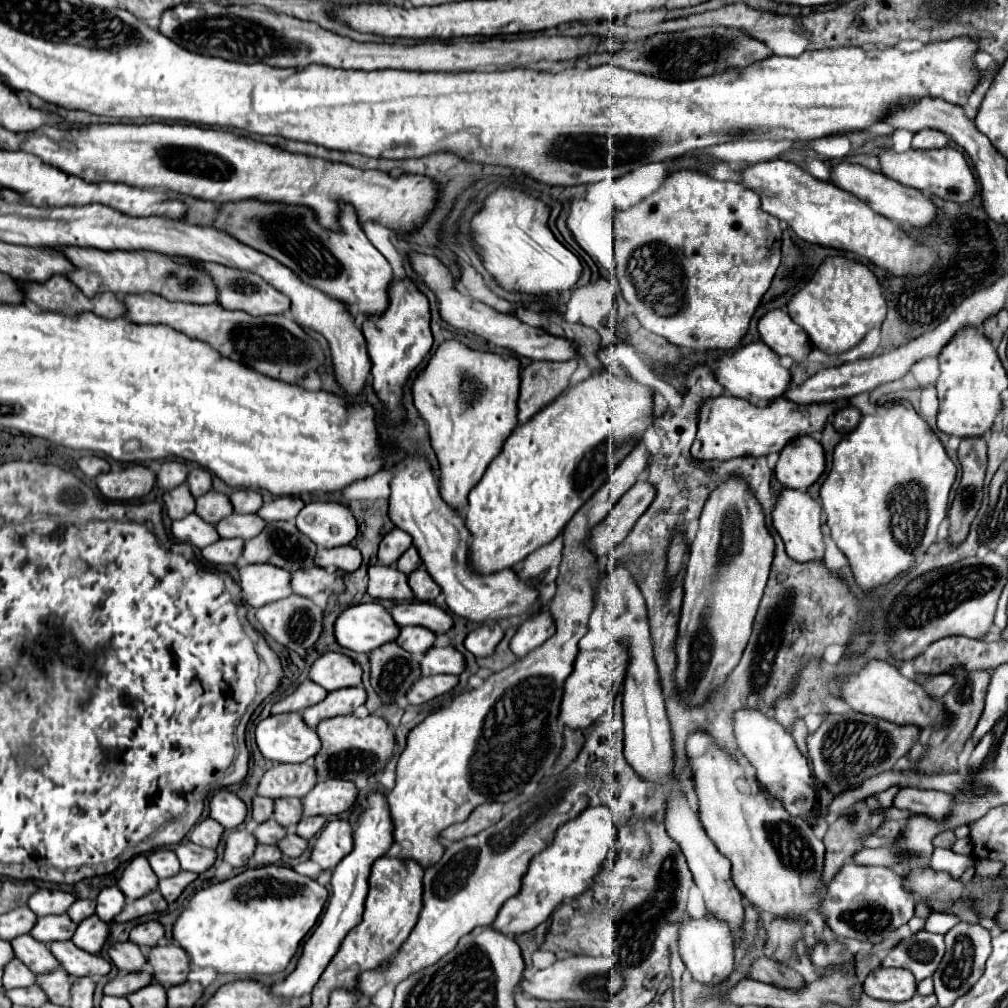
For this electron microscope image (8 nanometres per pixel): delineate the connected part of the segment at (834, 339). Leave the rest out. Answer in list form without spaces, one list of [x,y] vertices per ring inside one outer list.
[[[847,256],[825,258],[803,288],[797,288],[789,298],[787,308],[789,316],[809,334],[811,344],[825,354],[851,350],[871,328],[885,320],[887,312],[885,296],[875,274],[859,260]]]

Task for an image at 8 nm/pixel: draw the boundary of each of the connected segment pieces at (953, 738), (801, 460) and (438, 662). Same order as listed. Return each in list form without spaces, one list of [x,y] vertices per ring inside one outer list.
[[[969,672],[967,678],[959,680],[953,690],[949,694],[945,694],[943,704],[945,708],[949,708],[949,712],[953,712],[953,720],[949,720],[949,724],[945,724],[945,728],[935,728],[927,748],[925,748],[925,758],[917,764],[917,770],[925,772],[925,774],[937,774],[937,772],[953,772],[957,770],[957,756],[963,750],[963,744],[969,740],[973,728],[977,726],[977,720],[983,712],[983,700],[987,694],[987,686],[989,686],[989,672]]]
[[[797,436],[779,452],[775,478],[785,488],[807,490],[825,470],[825,454],[821,444],[811,436]]]
[[[433,646],[421,658],[421,672],[423,672],[423,676],[461,674],[463,668],[465,668],[463,654],[457,652],[453,646],[445,646],[445,648]]]

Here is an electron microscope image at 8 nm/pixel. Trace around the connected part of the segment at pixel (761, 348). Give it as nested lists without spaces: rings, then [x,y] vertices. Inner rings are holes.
[[[761,340],[749,342],[745,346],[735,348],[733,352],[723,354],[721,358],[717,358],[715,364],[717,364],[715,378],[725,388],[725,392],[731,396],[745,398],[757,406],[765,406],[769,400],[783,396],[791,384],[789,382],[789,370],[779,364],[779,356]]]

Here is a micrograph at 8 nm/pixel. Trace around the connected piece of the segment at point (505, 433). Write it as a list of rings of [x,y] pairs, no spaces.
[[[447,340],[429,360],[427,368],[413,382],[413,404],[427,422],[431,446],[437,452],[441,470],[441,496],[445,502],[463,510],[469,490],[483,478],[487,466],[499,456],[505,440],[517,426],[517,398],[519,398],[519,360],[501,358],[499,354],[475,352],[457,340]]]

